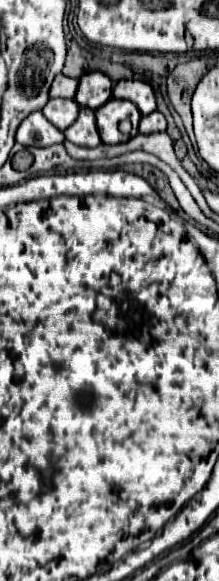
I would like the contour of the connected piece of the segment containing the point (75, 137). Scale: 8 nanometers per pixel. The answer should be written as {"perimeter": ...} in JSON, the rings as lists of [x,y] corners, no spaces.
{"perimeter":[[[81,108],[79,118],[63,134],[69,142],[79,144],[79,146],[93,148],[93,146],[101,144],[101,138],[99,138],[97,126],[95,126],[95,112],[89,108]]]}

